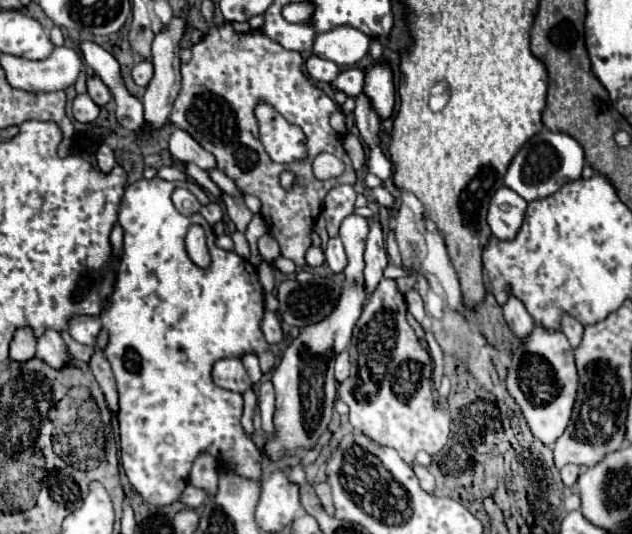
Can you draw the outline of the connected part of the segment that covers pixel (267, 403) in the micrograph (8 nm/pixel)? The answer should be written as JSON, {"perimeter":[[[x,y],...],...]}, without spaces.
{"perimeter":[[[265,381],[261,385],[261,393],[259,393],[259,413],[263,419],[263,431],[267,435],[271,435],[271,431],[275,429],[271,423],[271,415],[275,411],[275,391],[273,391],[273,383]]]}

